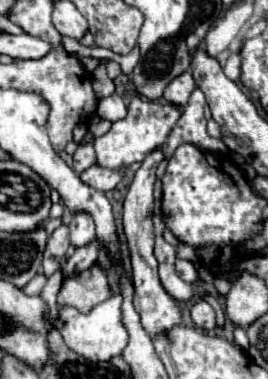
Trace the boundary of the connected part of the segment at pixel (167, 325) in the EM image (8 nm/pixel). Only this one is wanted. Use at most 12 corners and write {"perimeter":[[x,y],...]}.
{"perimeter":[[163,149],[145,155],[123,203],[135,309],[149,335],[181,323],[153,255],[153,183]]}

